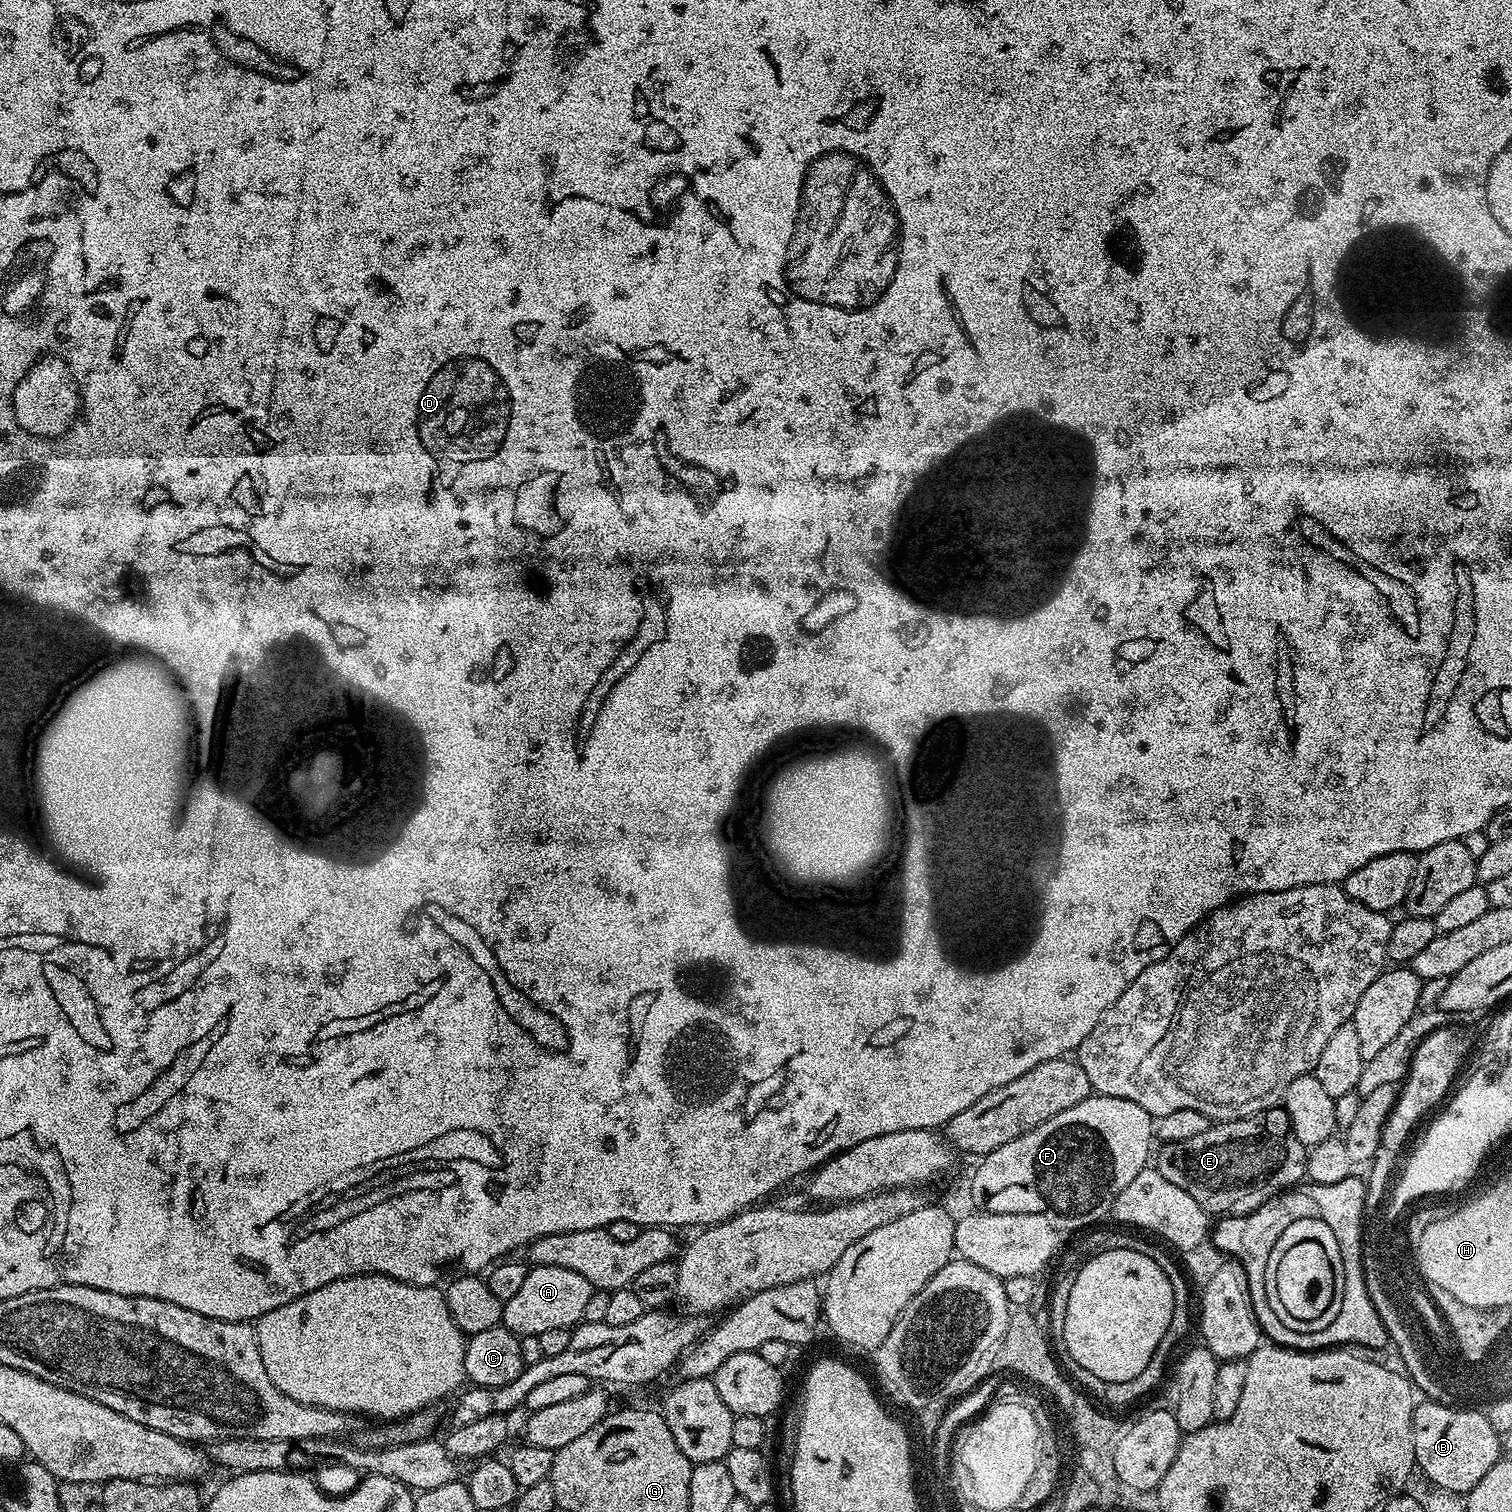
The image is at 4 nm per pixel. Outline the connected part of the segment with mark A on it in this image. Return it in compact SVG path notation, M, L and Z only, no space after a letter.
M545 1264L529 1267L526 1282L522 1282L514 1298L503 1301L503 1327L519 1337L526 1334L540 1336L546 1330L573 1329L583 1321L586 1302L590 1302L593 1291L591 1282L582 1278L582 1274L574 1274L574 1270Z

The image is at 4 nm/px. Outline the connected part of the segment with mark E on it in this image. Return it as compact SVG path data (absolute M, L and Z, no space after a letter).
M1280 1106L1269 1108L1258 1116L1209 1123L1208 1128L1202 1130L1202 1134L1169 1144L1161 1143L1159 1148L1154 1156L1156 1171L1162 1174L1162 1178L1166 1178L1166 1182L1174 1182L1174 1186L1186 1190L1186 1194L1190 1194L1194 1202L1198 1202L1198 1206L1202 1206L1205 1212L1216 1218L1245 1216L1248 1212L1253 1212L1273 1196L1279 1196L1281 1192L1299 1185L1308 1170L1309 1149L1305 1148L1302 1142L1298 1142L1290 1126L1290 1118Z

